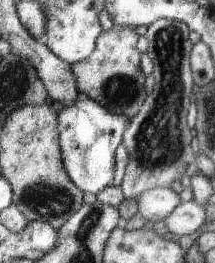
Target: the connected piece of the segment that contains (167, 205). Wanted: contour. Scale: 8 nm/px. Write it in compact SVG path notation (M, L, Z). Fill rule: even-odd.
M157 187L142 192L136 200L138 200L140 216L153 223L164 221L172 210L182 203L180 196L170 187Z

